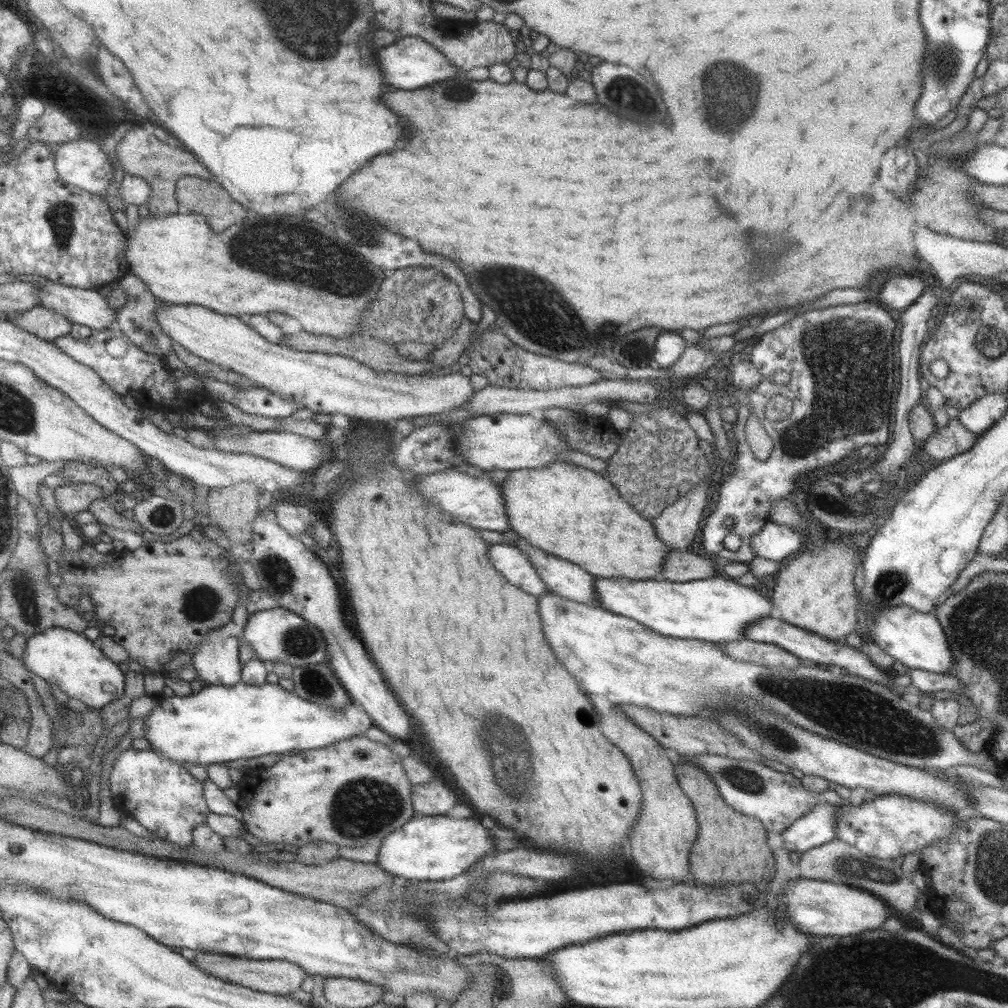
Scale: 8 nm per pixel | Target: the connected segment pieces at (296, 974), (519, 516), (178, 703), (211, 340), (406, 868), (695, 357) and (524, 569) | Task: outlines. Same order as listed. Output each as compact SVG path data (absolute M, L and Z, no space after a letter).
M200 951L194 953L190 962L205 974L210 974L219 980L275 995L288 995L299 989L303 978L307 976L296 964L291 964L285 960L251 960L233 955Z
M566 460L547 463L539 468L510 470L498 487L509 529L543 552L576 564L594 577L658 578L665 555L671 550L655 536L651 519L633 512L631 505L619 496L609 481Z
M237 682L229 687L203 684L199 692L189 696L150 697L155 706L138 734L159 756L203 767L237 758L321 748L339 740L363 736L372 726L369 716L353 702L341 710L331 710L313 705L277 684L252 686Z
M159 305L155 321L172 342L187 352L224 369L245 375L282 399L303 404L319 414L345 414L350 419L390 425L399 418L427 416L460 408L474 393L468 376L460 372L405 375L377 372L340 354L293 350L267 342L239 316L216 314L199 305Z
M444 814L414 815L380 840L375 863L381 870L403 880L447 880L465 873L474 862L497 851L491 839L499 832L485 821L454 819Z
M696 345L686 346L680 357L670 364L669 368L672 376L679 378L679 376L709 376L713 369L713 364L719 358L714 356L714 352L710 350L703 350Z
M507 543L489 544L486 557L491 566L509 584L520 588L523 592L535 598L549 592L526 559L526 554L516 546Z

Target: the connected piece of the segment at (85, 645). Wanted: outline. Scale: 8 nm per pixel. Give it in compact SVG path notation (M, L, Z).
M51 627L26 638L23 650L24 668L49 685L56 685L71 699L76 699L90 708L101 708L124 694L123 672L118 664L111 662L101 650L81 633Z

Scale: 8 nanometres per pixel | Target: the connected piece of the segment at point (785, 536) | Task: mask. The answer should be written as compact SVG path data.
M767 522L757 534L750 536L748 546L754 556L783 564L801 551L800 534L788 526Z

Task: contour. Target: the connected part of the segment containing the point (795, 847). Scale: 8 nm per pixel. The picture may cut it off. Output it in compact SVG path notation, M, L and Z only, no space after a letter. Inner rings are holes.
M821 803L793 821L779 833L783 848L788 853L802 853L835 839L836 809L836 806Z

